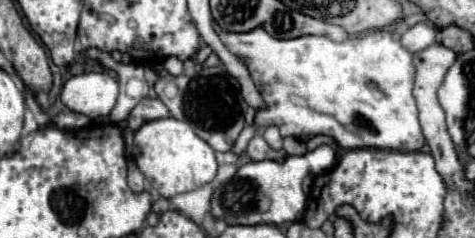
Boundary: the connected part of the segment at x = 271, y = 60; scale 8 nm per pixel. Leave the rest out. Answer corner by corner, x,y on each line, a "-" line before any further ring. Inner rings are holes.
213,22
213,28
223,44
249,68
267,104
257,110
255,124
259,128
279,126
283,136
293,136
303,142
325,134
343,150
393,148
409,152
425,144
412,94
413,54
401,46
393,32
371,30
361,36
351,36
345,42
333,42
313,34
291,40
273,38
261,26
241,34
225,32
217,22
-
367,82
373,82
377,90
371,90

